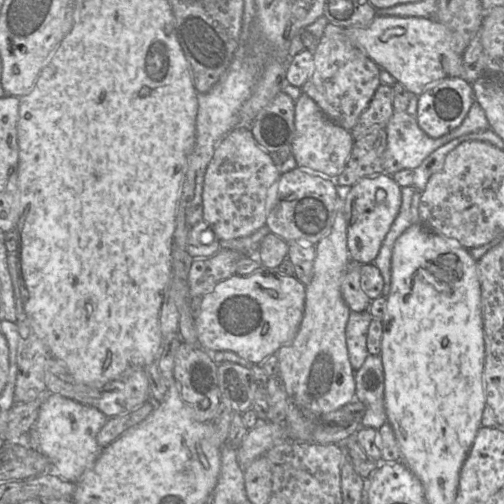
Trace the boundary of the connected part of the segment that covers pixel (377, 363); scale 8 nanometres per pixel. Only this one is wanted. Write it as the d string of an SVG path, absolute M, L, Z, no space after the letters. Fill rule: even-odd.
M368 355L359 370L354 373L355 399L365 406L365 413L361 420L361 427L378 429L387 422L384 405L384 369L380 355Z

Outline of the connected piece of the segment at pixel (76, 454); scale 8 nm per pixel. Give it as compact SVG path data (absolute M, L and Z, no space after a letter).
M52 393L41 405L26 445L49 459L53 473L76 483L102 452L96 435L107 420L108 417L97 408Z

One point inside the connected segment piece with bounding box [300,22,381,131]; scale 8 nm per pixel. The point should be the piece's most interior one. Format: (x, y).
(344, 78)

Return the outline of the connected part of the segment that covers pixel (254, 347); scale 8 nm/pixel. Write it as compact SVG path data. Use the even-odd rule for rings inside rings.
M265 267L257 273L235 274L217 283L210 293L202 296L200 313L195 319L198 344L204 350L231 351L249 362L260 364L295 338L303 319L305 288L294 275L283 276L276 269Z

